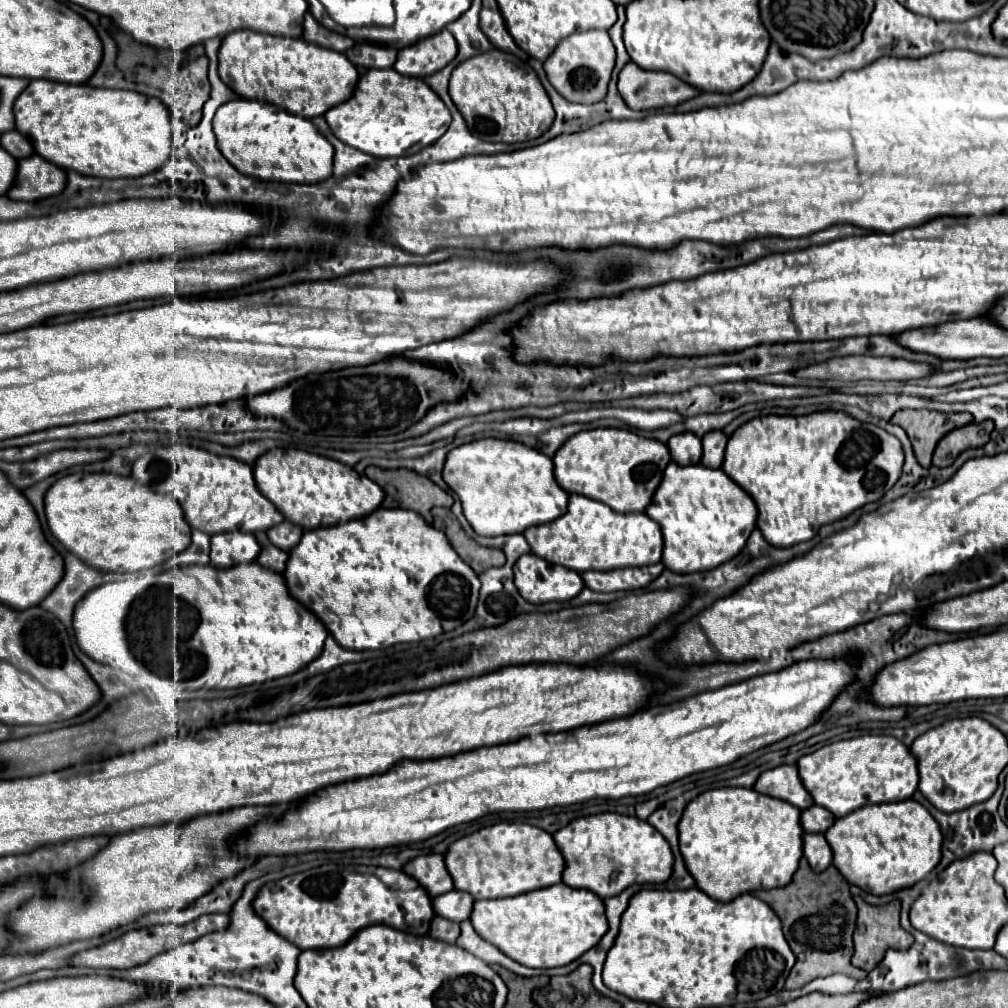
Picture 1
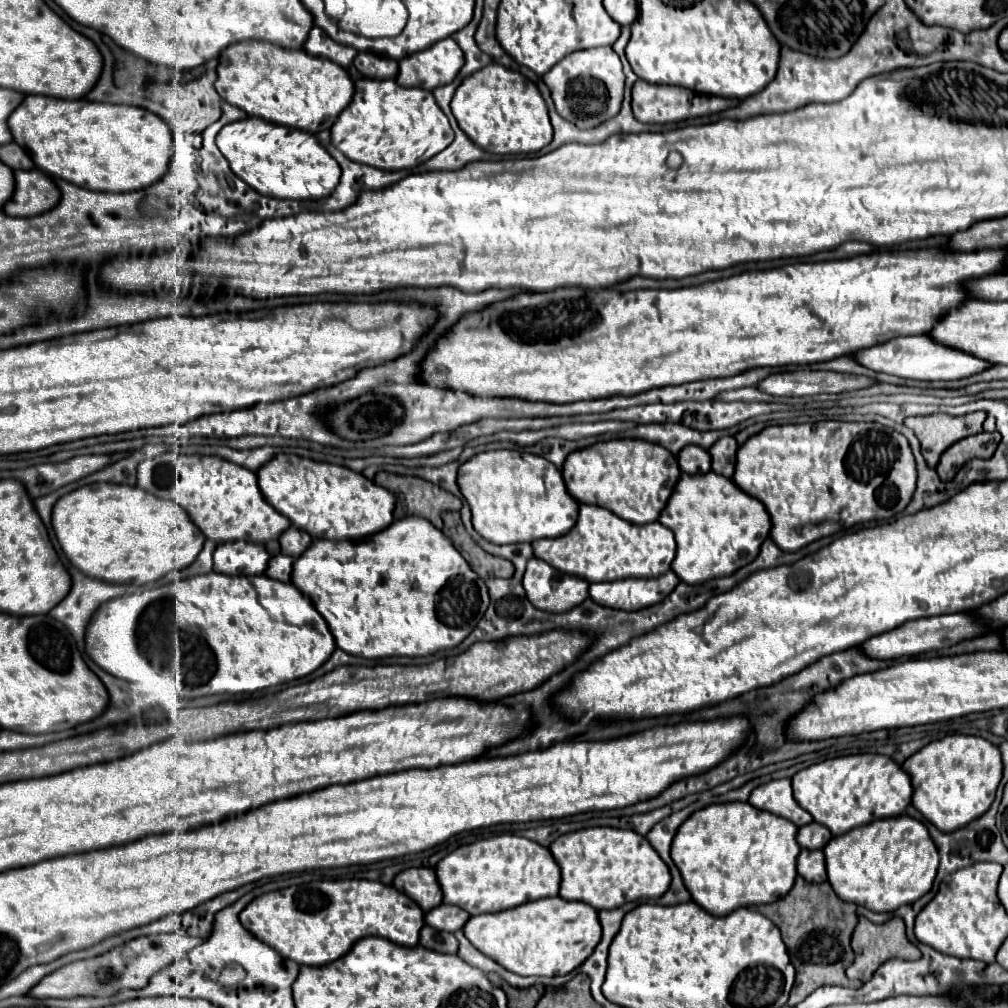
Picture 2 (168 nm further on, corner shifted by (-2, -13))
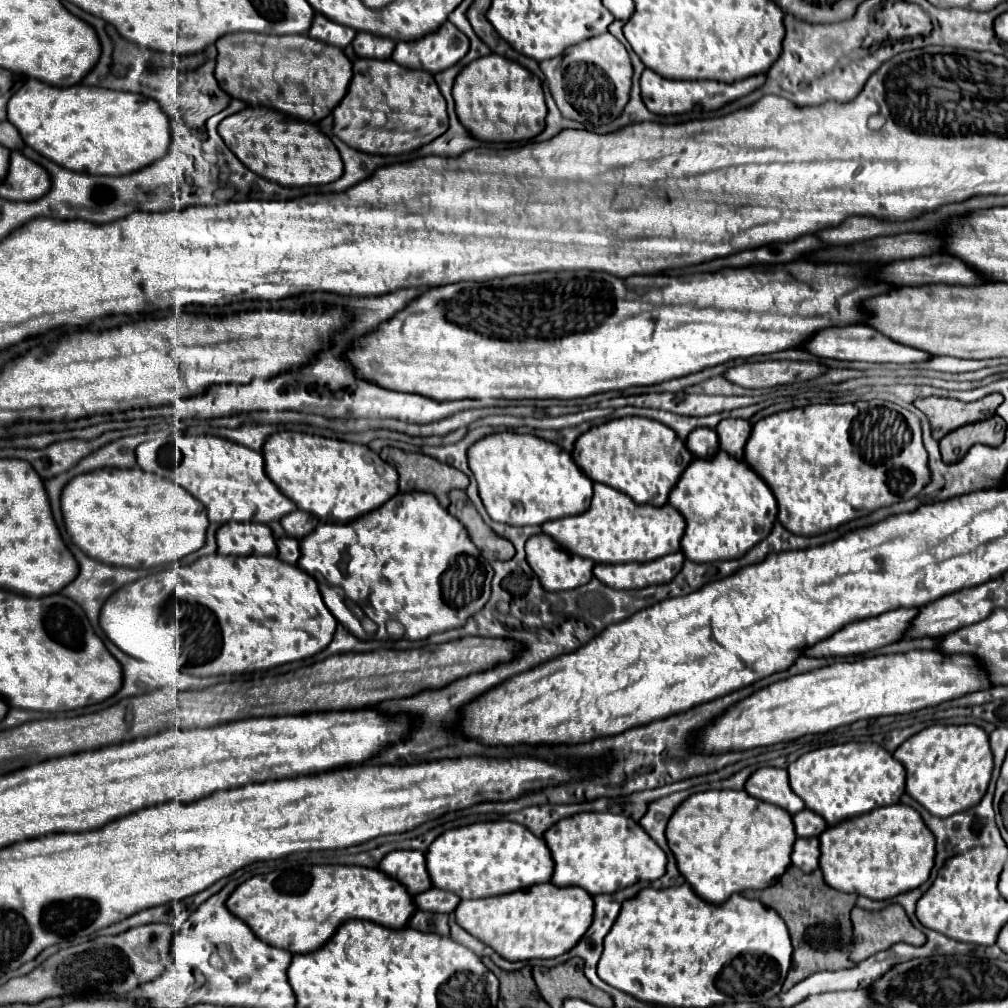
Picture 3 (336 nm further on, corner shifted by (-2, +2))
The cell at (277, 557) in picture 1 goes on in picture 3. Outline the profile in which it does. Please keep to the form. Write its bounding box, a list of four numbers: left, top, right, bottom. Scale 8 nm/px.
[276,537,300,565]

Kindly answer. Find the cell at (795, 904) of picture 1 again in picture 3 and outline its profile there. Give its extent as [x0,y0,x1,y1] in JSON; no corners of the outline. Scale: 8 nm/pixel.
[746,865,858,989]

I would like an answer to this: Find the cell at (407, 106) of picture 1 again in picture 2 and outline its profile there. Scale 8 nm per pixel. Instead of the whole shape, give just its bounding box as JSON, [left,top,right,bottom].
[332,78,454,170]

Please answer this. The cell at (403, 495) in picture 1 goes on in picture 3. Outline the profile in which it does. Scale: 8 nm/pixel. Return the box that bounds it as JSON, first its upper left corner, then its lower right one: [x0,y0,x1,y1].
[380,447,468,507]

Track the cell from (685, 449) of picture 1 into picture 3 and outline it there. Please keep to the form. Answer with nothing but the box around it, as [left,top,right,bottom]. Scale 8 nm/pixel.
[686,429,718,457]

